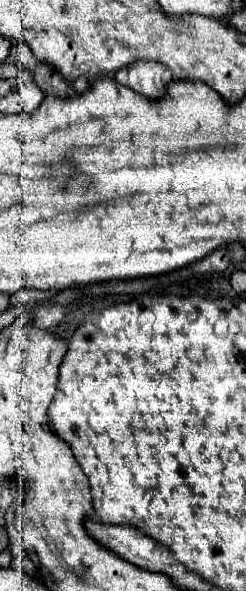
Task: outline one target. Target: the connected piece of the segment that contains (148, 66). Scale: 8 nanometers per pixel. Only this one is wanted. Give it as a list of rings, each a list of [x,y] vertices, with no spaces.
[[[136,60],[130,66],[118,70],[116,80],[134,92],[144,94],[146,98],[160,98],[172,80],[172,72],[162,62]]]

